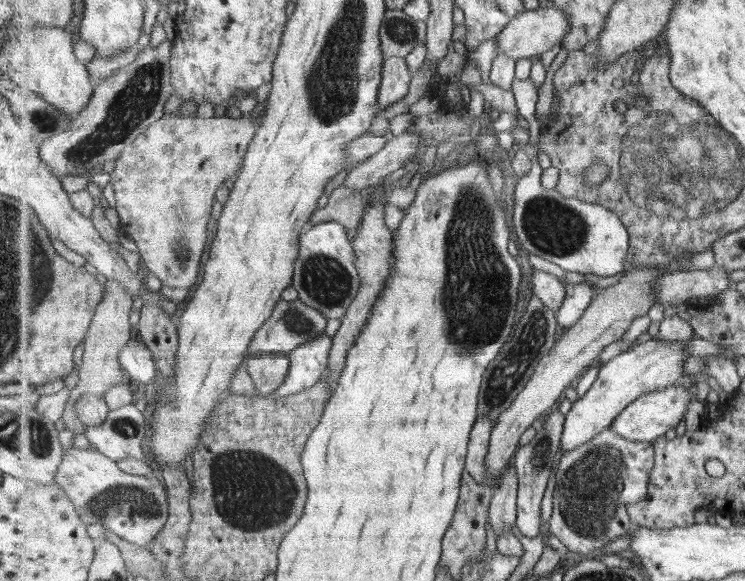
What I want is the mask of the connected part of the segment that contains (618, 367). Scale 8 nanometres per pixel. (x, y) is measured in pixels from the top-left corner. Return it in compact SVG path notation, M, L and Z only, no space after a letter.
M654 336L649 341L628 347L625 352L614 356L610 361L601 365L599 377L597 377L593 386L573 403L566 414L564 433L560 442L563 455L565 451L571 451L582 446L591 441L595 435L599 435L605 429L613 426L615 419L623 412L623 409L626 409L627 406L642 397L643 394L655 392L655 390L663 390L684 381L686 377L685 362L691 356L687 346L689 346L688 341L665 341Z

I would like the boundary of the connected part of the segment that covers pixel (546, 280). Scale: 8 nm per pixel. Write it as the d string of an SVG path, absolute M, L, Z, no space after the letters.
M534 270L531 279L533 294L537 295L547 308L558 313L567 296L567 286L553 274Z

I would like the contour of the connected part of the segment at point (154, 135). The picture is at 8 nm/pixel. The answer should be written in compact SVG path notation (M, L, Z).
M265 110L258 113L256 118L240 117L238 119L232 119L223 115L217 118L199 119L194 115L186 118L178 117L178 112L175 112L172 116L165 115L163 119L155 122L150 128L143 134L140 134L133 144L126 146L123 149L122 154L115 160L115 167L110 174L111 183L114 188L114 199L116 202L116 209L122 217L123 229L130 235L132 240L138 247L138 253L141 257L142 266L147 268L154 274L162 285L171 288L195 288L195 284L199 282L199 276L201 276L201 258L205 254L205 246L207 246L207 232L209 232L209 220L211 220L211 210L213 210L213 200L216 199L216 190L203 190L203 182L211 182L211 178L219 178L219 174L223 174L223 180L230 178L235 179L238 176L241 167L243 167L243 161L245 161L245 154L247 149L253 141L253 137L257 134L257 129L261 127L261 120L264 118Z

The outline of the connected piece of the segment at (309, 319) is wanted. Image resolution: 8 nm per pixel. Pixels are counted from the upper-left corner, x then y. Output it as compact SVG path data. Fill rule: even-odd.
M282 298L273 309L273 316L269 317L259 332L255 333L245 359L247 361L251 356L261 354L261 352L289 354L303 343L325 334L325 326L327 326L327 318L319 310L307 306L307 303L300 298L294 301L286 301Z

